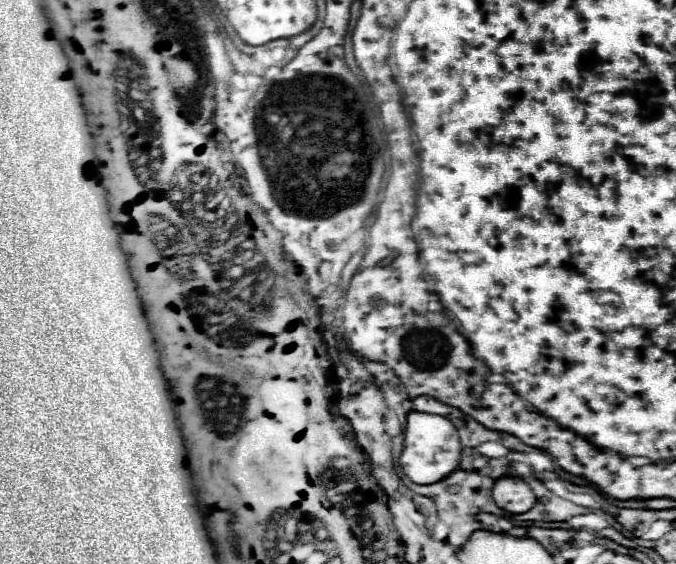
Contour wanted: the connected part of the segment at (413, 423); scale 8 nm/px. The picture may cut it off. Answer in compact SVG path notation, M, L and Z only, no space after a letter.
M410 410L410 414L406 416L404 450L400 454L400 466L414 484L436 484L456 472L460 466L460 452L462 446L456 426L446 416Z

